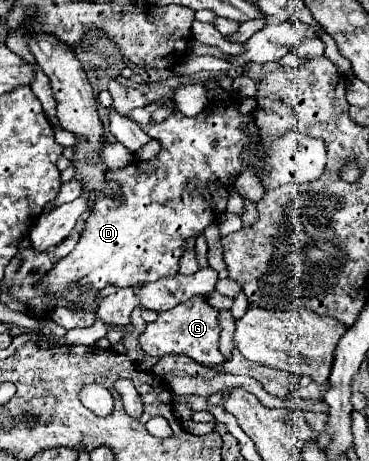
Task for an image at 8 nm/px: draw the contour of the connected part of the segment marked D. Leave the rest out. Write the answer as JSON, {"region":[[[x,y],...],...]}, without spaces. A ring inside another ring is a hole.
{"region":[[[243,98],[229,100],[229,102],[209,102],[203,112],[199,112],[193,118],[187,118],[177,110],[177,114],[169,114],[165,122],[157,124],[153,122],[153,110],[157,110],[157,102],[151,102],[143,108],[137,108],[129,114],[143,132],[147,132],[153,140],[161,142],[161,152],[155,156],[155,160],[147,162],[135,162],[117,170],[109,170],[107,178],[115,180],[123,188],[121,200],[111,200],[99,196],[91,208],[89,218],[85,220],[85,230],[73,248],[73,252],[53,264],[53,268],[45,274],[43,282],[37,282],[37,288],[43,294],[61,296],[65,288],[73,286],[89,286],[93,290],[103,290],[105,286],[139,286],[145,282],[153,282],[163,276],[173,276],[179,270],[179,258],[185,252],[185,242],[189,238],[197,238],[203,234],[203,230],[219,220],[219,216],[227,208],[229,188],[233,186],[235,178],[249,168],[255,170],[255,176],[263,182],[267,190],[275,190],[289,182],[311,182],[317,180],[325,168],[325,142],[321,138],[309,138],[301,132],[289,132],[277,140],[273,140],[271,148],[263,156],[263,136],[261,130],[257,130],[257,124],[253,122],[253,114],[241,114],[239,104]],[[255,144],[255,152],[247,152]],[[261,162],[269,166],[267,172],[261,172]]]}

